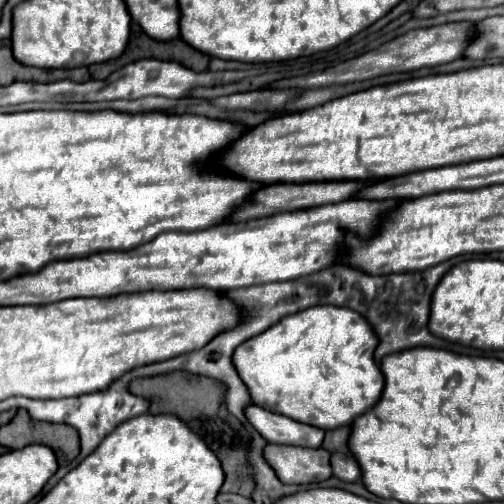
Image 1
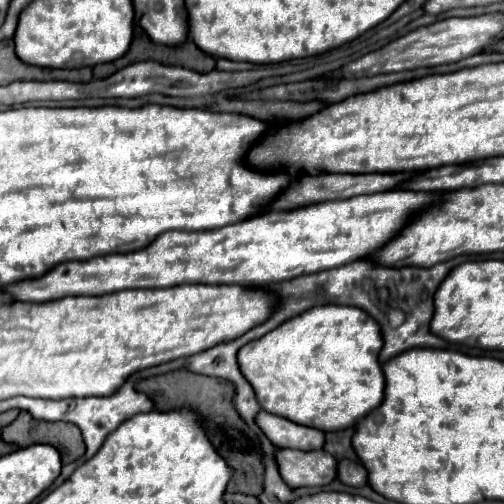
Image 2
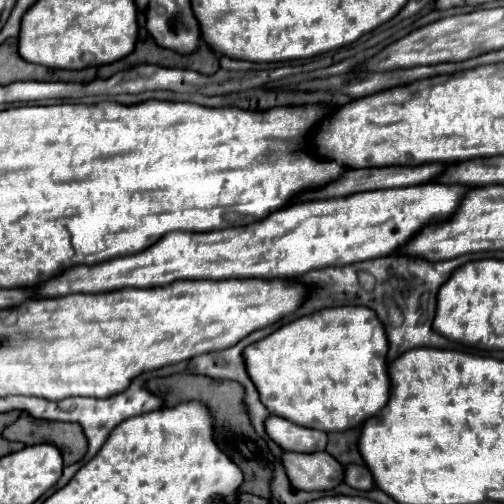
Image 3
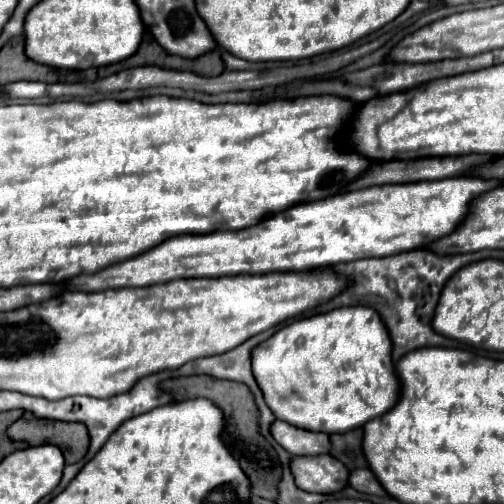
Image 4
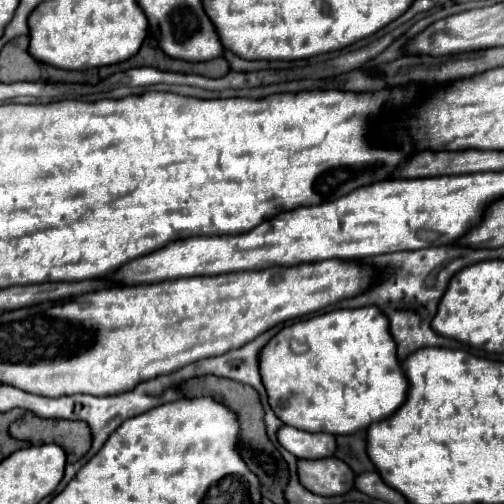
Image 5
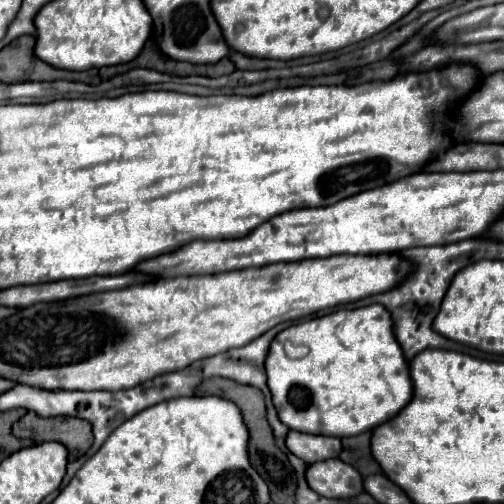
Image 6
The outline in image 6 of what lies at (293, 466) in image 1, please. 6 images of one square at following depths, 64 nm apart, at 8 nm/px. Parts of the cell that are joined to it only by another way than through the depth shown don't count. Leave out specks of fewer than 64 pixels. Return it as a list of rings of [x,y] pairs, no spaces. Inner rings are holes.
[[[340,458],[306,466],[306,482],[324,498],[350,498],[362,492],[362,476]]]

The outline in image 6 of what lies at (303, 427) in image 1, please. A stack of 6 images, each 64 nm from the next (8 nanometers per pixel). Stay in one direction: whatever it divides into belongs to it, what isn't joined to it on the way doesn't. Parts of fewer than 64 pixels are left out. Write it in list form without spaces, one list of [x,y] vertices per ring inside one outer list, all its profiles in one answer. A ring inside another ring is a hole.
[[[290,430],[284,442],[286,442],[286,448],[306,464],[336,458],[342,450],[340,440],[336,440],[334,436],[312,436],[296,430]]]

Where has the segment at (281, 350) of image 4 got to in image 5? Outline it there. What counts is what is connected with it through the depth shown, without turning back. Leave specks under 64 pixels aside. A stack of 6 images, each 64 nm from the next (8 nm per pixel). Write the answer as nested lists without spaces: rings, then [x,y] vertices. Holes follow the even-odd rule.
[[[376,306],[332,310],[284,326],[260,350],[258,370],[274,414],[306,432],[354,434],[392,416],[408,392],[388,322]]]

